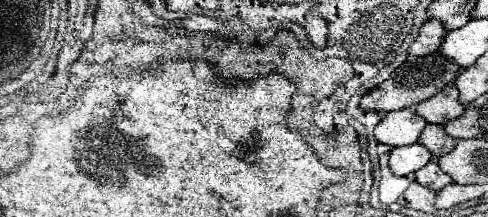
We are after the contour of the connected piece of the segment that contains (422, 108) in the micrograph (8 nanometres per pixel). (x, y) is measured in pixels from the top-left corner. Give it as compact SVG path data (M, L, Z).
M450 83L442 91L438 91L434 97L422 101L416 105L416 113L424 117L428 123L446 125L448 121L460 117L464 113L464 105L458 101L458 89Z

